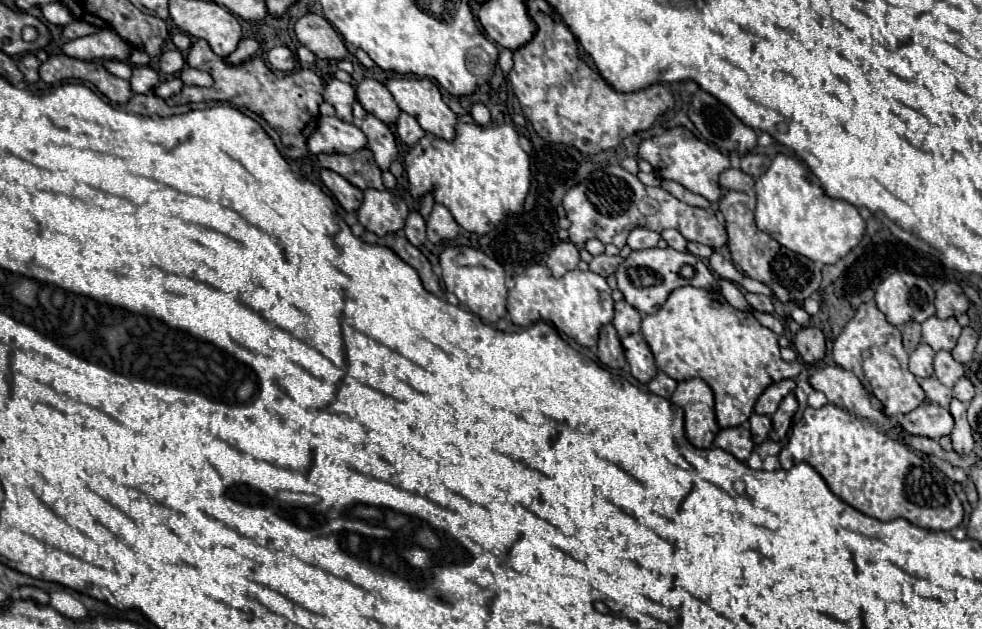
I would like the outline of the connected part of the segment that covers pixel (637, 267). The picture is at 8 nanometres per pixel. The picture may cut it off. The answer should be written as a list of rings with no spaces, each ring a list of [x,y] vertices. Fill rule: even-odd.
[[[650,248],[632,252],[616,270],[618,290],[624,294],[624,300],[640,310],[640,314],[654,314],[668,298],[668,294],[680,286],[694,286],[712,290],[716,280],[710,268],[690,252],[678,252],[674,248]]]

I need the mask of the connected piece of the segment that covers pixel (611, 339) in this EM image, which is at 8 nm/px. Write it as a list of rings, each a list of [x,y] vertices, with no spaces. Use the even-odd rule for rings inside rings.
[[[612,324],[604,326],[600,330],[600,340],[598,340],[598,358],[604,366],[608,366],[611,370],[618,370],[624,367],[624,350],[622,344],[618,340],[618,334],[614,330]]]

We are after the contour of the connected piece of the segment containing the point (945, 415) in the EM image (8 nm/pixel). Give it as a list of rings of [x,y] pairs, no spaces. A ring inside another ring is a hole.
[[[926,402],[922,406],[918,406],[916,410],[898,416],[896,422],[900,422],[900,426],[904,426],[904,430],[908,430],[908,434],[928,436],[932,440],[940,440],[942,436],[946,436],[954,430],[952,414],[946,408],[936,406],[932,402]]]

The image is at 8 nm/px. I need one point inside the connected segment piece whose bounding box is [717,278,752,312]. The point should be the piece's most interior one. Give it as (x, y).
(728, 289)

